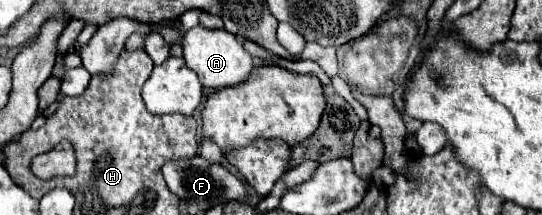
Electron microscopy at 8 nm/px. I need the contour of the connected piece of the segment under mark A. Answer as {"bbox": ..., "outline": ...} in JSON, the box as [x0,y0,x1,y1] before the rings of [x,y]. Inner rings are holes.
{"bbox":[180,27,256,89],"outline":[[[194,27],[182,35],[180,45],[184,49],[186,65],[192,71],[196,71],[196,75],[200,77],[200,83],[208,89],[222,89],[222,87],[240,85],[256,69],[252,55],[244,49],[242,41],[236,35],[226,33],[224,29],[212,31],[212,29],[204,29],[204,27]]]}

